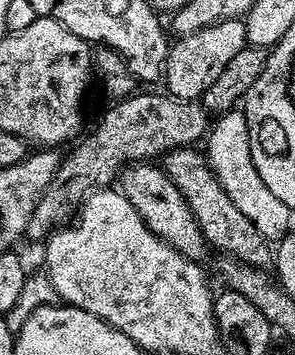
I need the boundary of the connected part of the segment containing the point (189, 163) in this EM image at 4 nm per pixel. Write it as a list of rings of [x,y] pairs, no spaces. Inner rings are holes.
[[[195,147],[172,149],[162,158],[161,168],[167,172],[167,177],[175,184],[177,191],[185,195],[185,203],[189,203],[189,211],[193,211],[208,246],[212,250],[220,249],[220,254],[246,265],[270,266],[273,261],[273,249],[267,238],[261,235],[261,231],[257,231],[257,227],[253,227],[253,223],[249,223],[247,216],[241,215],[233,199],[225,195],[225,187],[221,187],[217,175],[207,164],[206,156],[197,150]]]

